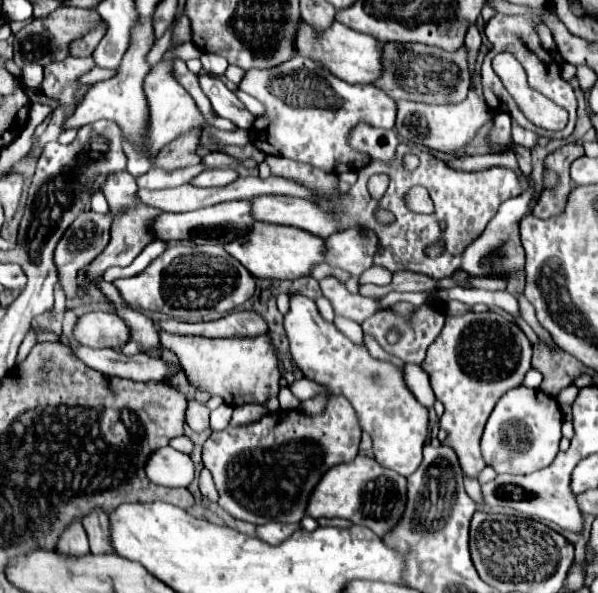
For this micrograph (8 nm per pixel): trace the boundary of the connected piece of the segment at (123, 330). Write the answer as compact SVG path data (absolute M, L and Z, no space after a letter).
M90 311L78 317L74 325L74 339L88 347L112 347L118 349L128 341L130 329L116 313Z

